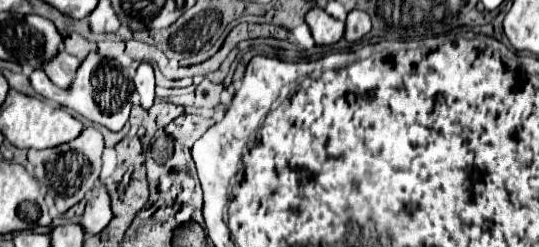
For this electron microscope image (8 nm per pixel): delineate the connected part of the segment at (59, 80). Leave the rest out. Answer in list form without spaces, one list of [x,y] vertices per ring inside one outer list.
[[[61,49],[61,55],[57,55],[57,59],[53,59],[53,63],[47,63],[43,71],[49,75],[49,79],[57,87],[67,89],[67,87],[71,87],[79,65],[81,65],[81,61],[77,57],[69,55],[65,49]]]

